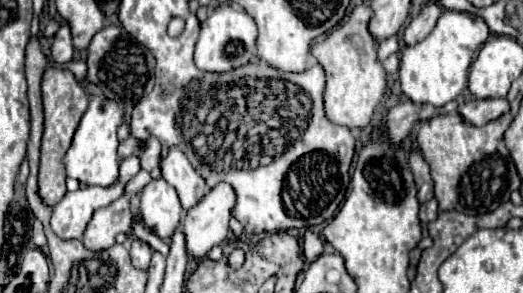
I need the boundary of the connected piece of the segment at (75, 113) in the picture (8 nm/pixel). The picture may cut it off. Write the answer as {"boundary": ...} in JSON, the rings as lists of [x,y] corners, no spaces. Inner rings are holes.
{"boundary":[[[46,69],[42,79],[42,95],[44,95],[44,135],[42,135],[42,151],[40,151],[38,195],[44,201],[44,205],[54,207],[66,193],[66,173],[64,173],[62,157],[70,147],[80,117],[88,109],[88,97],[84,89],[78,85],[76,77],[64,69]]]}

